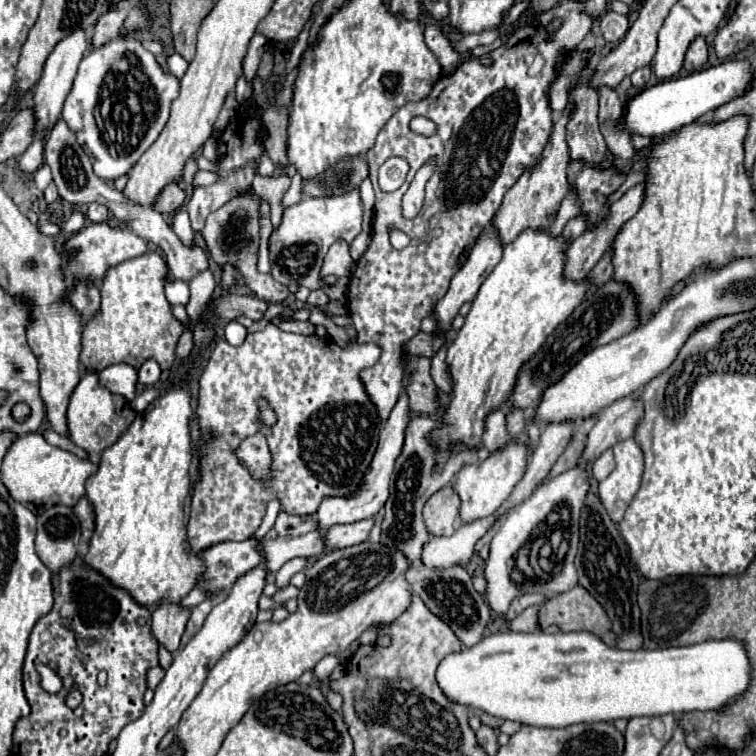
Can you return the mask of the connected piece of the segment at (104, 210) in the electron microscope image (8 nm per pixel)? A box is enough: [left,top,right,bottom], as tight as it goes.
[86,203,108,223]

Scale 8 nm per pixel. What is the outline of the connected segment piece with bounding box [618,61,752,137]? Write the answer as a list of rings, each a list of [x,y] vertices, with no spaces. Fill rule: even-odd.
[[[726,61],[716,67],[708,67],[702,71],[694,71],[686,77],[668,79],[662,83],[656,83],[652,87],[642,89],[638,95],[630,97],[624,107],[626,113],[618,121],[618,129],[628,131],[632,135],[642,137],[662,137],[668,135],[682,125],[688,125],[702,115],[714,111],[716,107],[732,101],[736,95],[742,95],[748,89],[752,75],[750,75],[750,63],[748,61]]]

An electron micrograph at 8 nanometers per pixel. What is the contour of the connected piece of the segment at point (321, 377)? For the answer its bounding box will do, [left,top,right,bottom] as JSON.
[188,325,382,553]

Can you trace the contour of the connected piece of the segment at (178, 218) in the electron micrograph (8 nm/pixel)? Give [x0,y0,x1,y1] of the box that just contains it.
[172,211,194,243]

